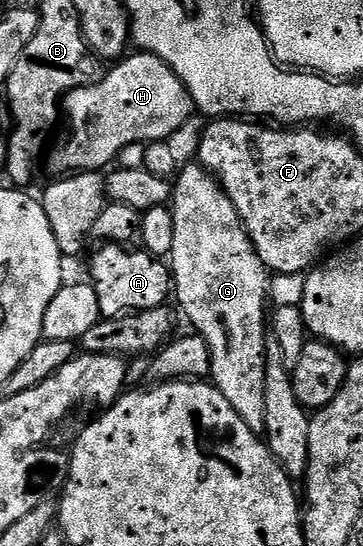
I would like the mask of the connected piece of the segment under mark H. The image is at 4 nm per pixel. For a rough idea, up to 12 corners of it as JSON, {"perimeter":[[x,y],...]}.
{"perimeter":[[125,55],[64,97],[56,174],[107,169],[194,113],[166,61]]}

